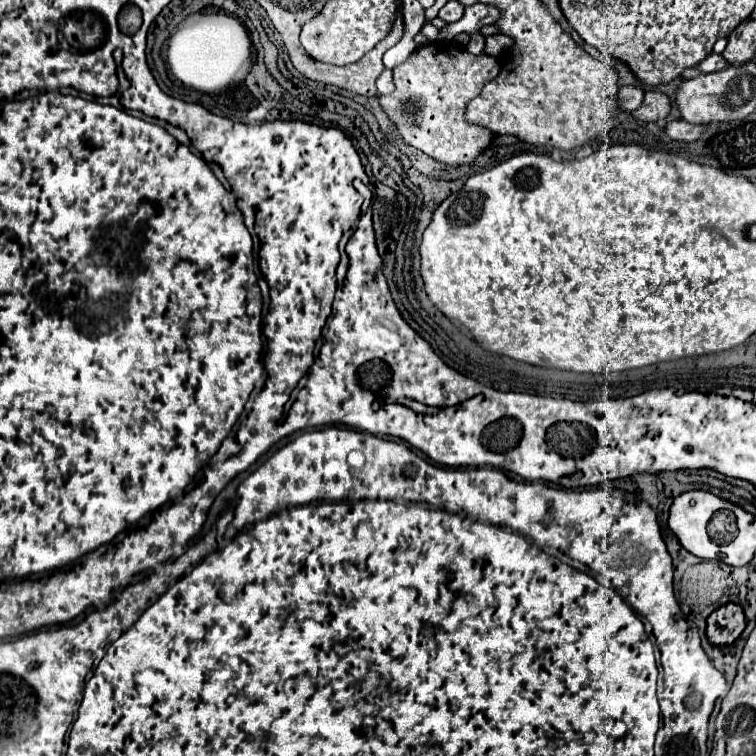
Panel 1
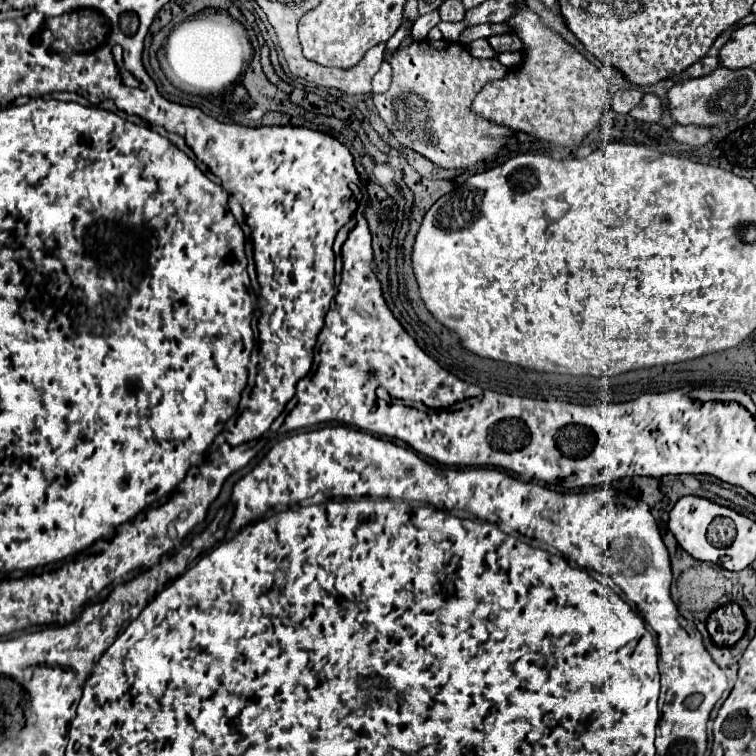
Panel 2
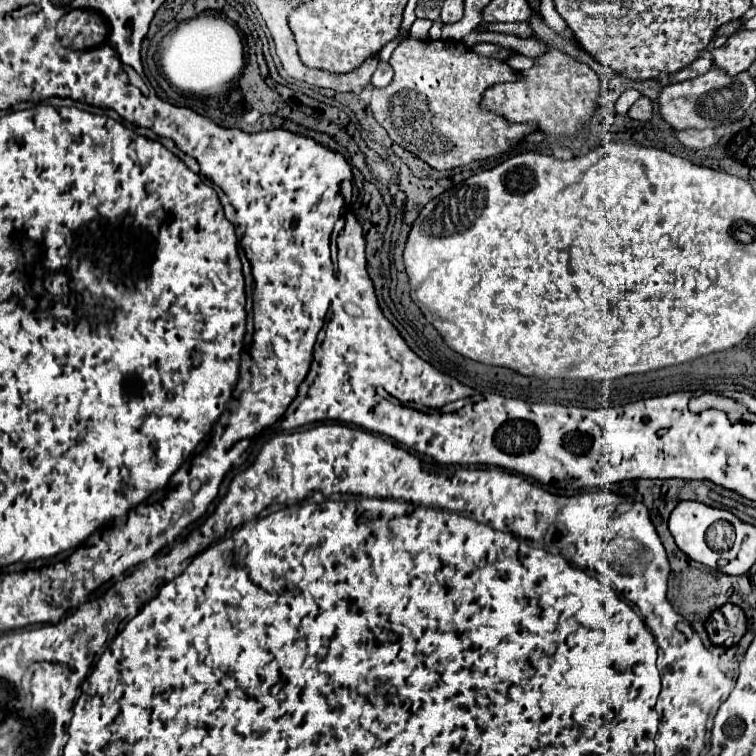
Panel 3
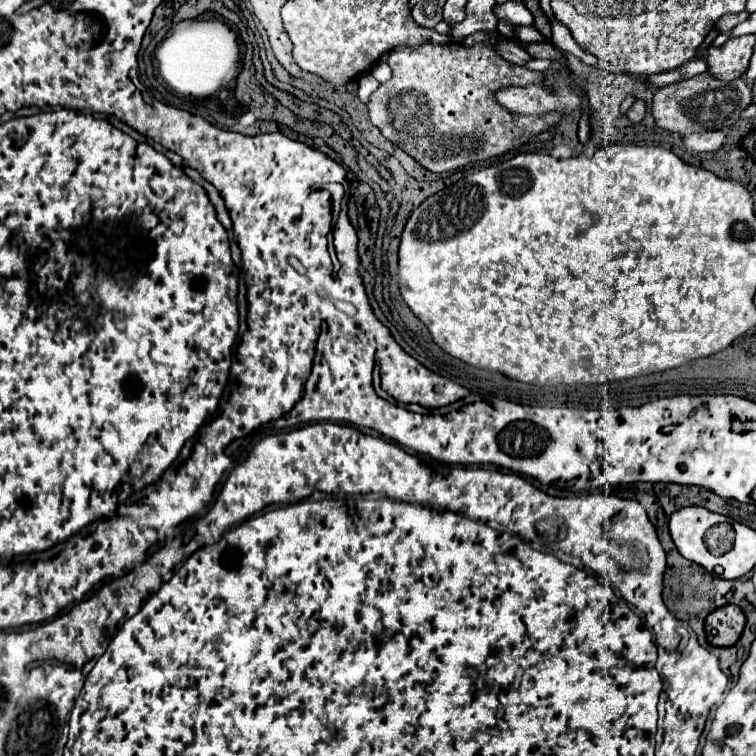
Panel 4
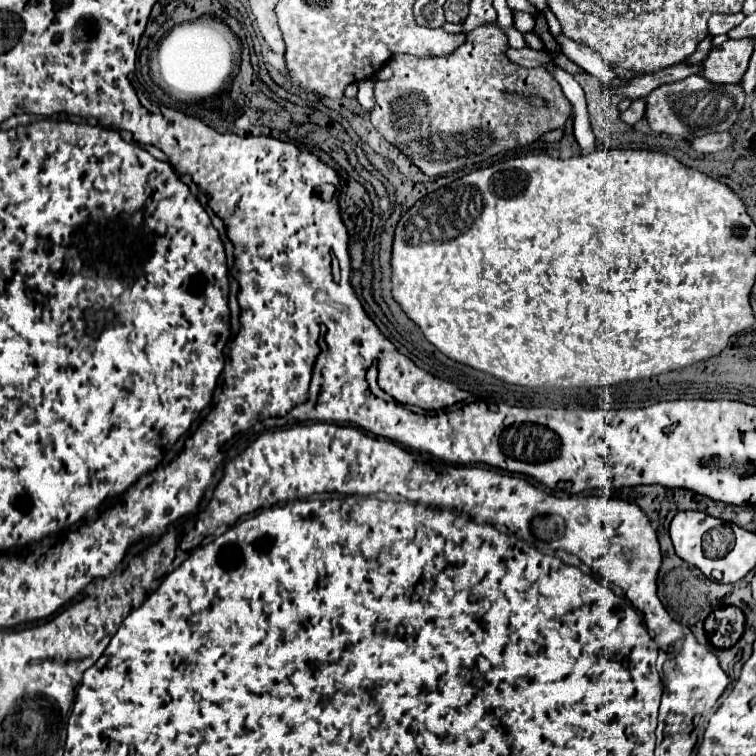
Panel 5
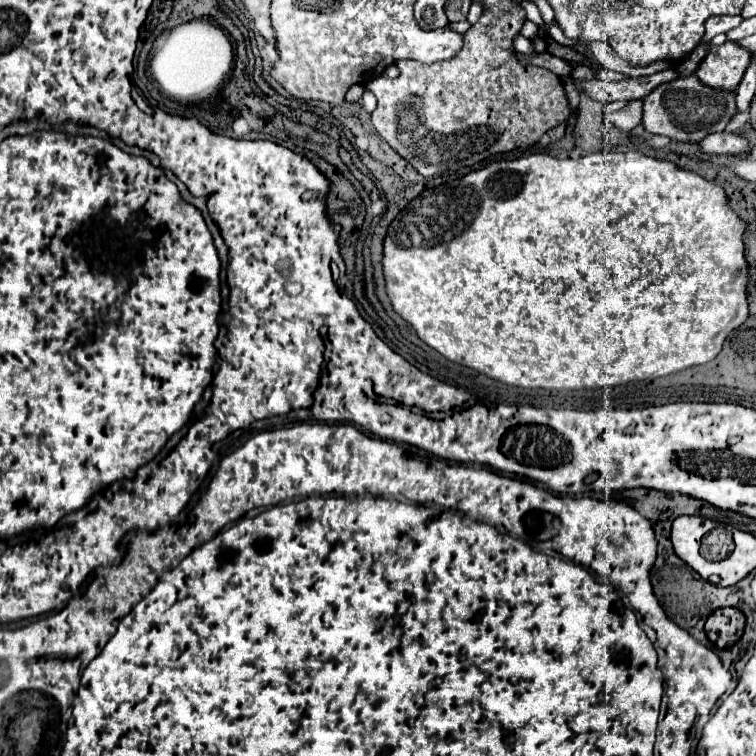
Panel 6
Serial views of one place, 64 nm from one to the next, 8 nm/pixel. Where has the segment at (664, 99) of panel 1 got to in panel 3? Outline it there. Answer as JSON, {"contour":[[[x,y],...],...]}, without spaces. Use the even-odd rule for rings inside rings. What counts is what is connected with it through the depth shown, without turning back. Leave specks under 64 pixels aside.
{"contour":[[[640,96],[640,98],[632,104],[632,108],[628,110],[628,116],[634,118],[634,120],[640,120],[640,122],[650,120],[650,116],[652,116],[652,102],[650,102],[650,98]]]}

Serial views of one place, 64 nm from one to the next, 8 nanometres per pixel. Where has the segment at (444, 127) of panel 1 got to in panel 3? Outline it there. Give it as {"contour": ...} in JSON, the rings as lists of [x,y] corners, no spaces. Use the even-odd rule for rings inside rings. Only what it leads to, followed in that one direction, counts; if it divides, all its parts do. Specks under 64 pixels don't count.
{"contour":[[[412,38],[402,40],[390,58],[390,66],[394,68],[392,82],[386,88],[372,90],[372,96],[370,96],[370,110],[374,114],[374,120],[380,126],[384,126],[384,130],[396,144],[416,154],[434,170],[450,170],[450,168],[466,166],[474,160],[502,154],[508,148],[516,146],[524,136],[538,130],[536,124],[508,122],[504,116],[494,112],[484,112],[480,108],[482,94],[490,86],[500,82],[522,80],[520,76],[522,72],[512,70],[506,62],[480,56],[474,50],[464,50],[460,46],[464,44],[448,42],[448,40],[412,40]]]}

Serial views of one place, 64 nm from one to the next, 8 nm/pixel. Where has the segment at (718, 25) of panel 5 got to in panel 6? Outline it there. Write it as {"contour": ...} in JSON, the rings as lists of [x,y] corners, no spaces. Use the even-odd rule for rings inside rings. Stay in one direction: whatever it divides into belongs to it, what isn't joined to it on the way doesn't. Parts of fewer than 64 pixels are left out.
{"contour":[[[712,16],[708,22],[706,22],[706,34],[702,36],[702,42],[708,46],[710,40],[716,36],[716,34],[724,34],[728,32],[730,28],[738,26],[742,22],[742,16]]]}

